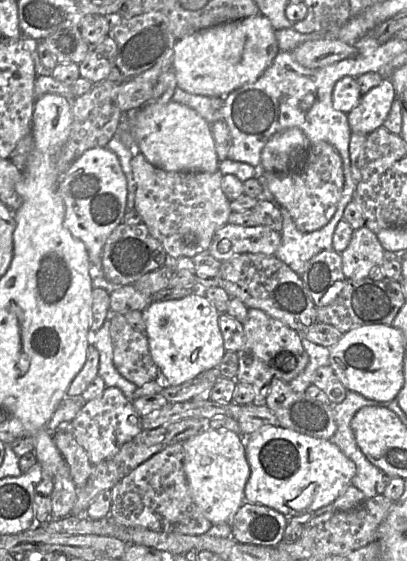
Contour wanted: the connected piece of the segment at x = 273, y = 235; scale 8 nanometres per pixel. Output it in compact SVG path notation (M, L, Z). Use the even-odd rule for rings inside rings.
M227 223L215 232L208 251L215 259L221 262L242 253L275 255L277 249L280 247L281 241L281 233L268 226L257 225L254 227L244 227Z

